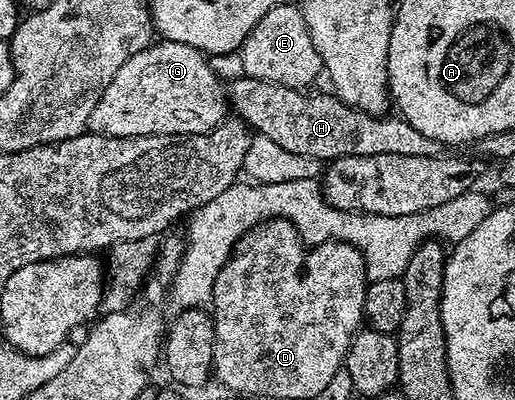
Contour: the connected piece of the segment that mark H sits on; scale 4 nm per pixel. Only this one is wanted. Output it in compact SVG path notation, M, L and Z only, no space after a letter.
M240 76L229 86L229 102L233 105L233 110L250 126L250 131L267 136L267 140L275 140L275 144L279 144L279 148L287 148L287 152L295 152L295 156L307 156L308 158L315 158L318 160L332 160L334 158L346 158L347 156L379 156L380 154L394 154L395 156L421 156L427 158L436 158L442 153L442 143L431 140L427 136L420 134L415 128L411 128L411 124L405 121L400 116L394 118L385 118L381 114L372 114L366 110L358 109L356 106L349 106L346 102L341 101L340 98L334 96L332 93L326 94L309 94L313 92L306 92L301 88L294 88L292 86L280 86L274 82L264 82L258 78L251 78L248 76Z

